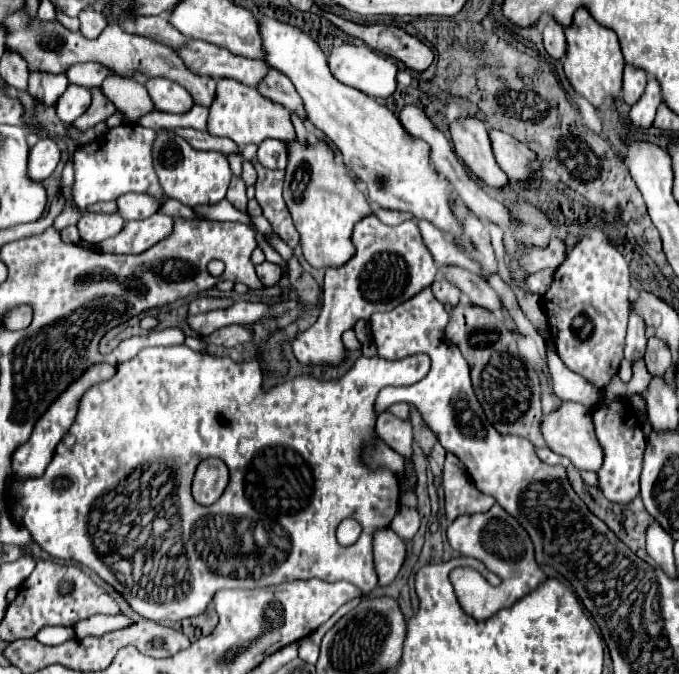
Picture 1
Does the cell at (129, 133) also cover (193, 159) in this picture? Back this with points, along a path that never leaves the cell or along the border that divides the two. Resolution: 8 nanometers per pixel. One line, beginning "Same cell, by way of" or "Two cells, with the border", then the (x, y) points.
Two cells, with the border (158, 131), (157, 139), (154, 141), (153, 164), (162, 191), (165, 193), (165, 198)

